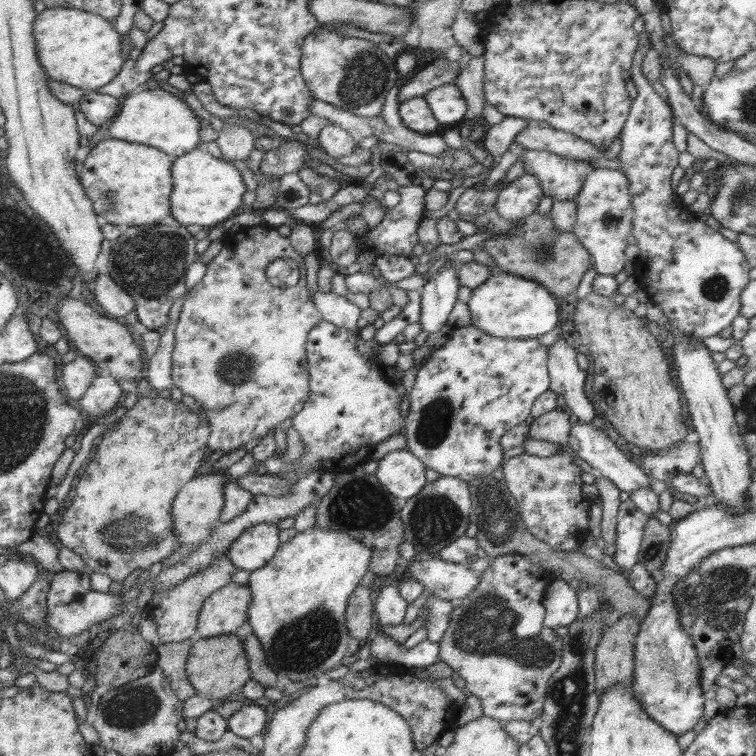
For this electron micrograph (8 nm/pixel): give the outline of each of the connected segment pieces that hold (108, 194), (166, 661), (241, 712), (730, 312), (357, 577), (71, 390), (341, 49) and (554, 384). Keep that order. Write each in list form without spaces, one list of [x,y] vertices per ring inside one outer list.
[[[102,140],[91,148],[83,162],[79,181],[92,201],[94,212],[106,222],[116,225],[140,226],[170,217],[170,193],[173,187],[171,166],[173,156],[153,146],[116,140]]]
[[[195,636],[182,642],[161,643],[157,647],[157,666],[163,670],[174,694],[182,701],[188,700],[198,692],[190,684],[186,674],[186,663],[191,646],[200,638]]]
[[[244,704],[227,720],[227,728],[244,739],[255,738],[262,735],[269,718],[270,710],[262,709],[259,705]]]
[[[646,32],[639,34],[639,40],[631,67],[631,79],[637,88],[637,94],[631,101],[628,119],[619,136],[621,150],[617,155],[620,160],[619,171],[629,180],[631,205],[634,207],[631,236],[636,238],[636,246],[641,249],[633,262],[633,276],[638,280],[639,288],[648,293],[650,302],[663,310],[674,331],[700,338],[718,335],[739,315],[742,290],[751,281],[748,277],[750,265],[737,243],[732,243],[698,218],[689,218],[682,213],[682,205],[676,202],[677,193],[670,185],[672,171],[678,166],[679,155],[672,140],[675,117],[672,107],[654,91],[641,71],[642,60],[651,47]]]
[[[314,524],[304,533],[297,533],[290,542],[281,544],[262,568],[251,571],[246,584],[252,593],[247,622],[263,646],[268,666],[277,675],[288,676],[300,686],[308,678],[316,678],[348,661],[356,642],[348,634],[345,612],[350,596],[369,571],[367,564],[372,553],[369,546],[354,541],[346,533],[320,529]]]
[[[78,354],[75,360],[62,367],[62,386],[66,390],[65,396],[68,399],[80,400],[99,372],[92,360]]]
[[[320,23],[314,33],[304,38],[301,49],[301,75],[306,81],[306,86],[311,94],[322,102],[333,104],[335,107],[343,108],[351,114],[362,117],[377,116],[389,99],[389,90],[394,85],[400,84],[400,74],[396,70],[396,60],[398,57],[388,58],[376,44],[360,39],[358,37],[344,37],[341,34],[346,28],[358,28],[348,23]]]
[[[561,338],[547,347],[547,371],[549,372],[549,390],[561,398],[561,407],[570,410],[578,422],[592,423],[597,415],[594,404],[584,393],[586,371],[578,367],[577,351]]]

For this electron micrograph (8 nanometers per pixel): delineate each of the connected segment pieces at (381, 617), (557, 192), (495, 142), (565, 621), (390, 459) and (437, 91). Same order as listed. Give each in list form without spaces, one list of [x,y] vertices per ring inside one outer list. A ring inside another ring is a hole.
[[[398,583],[376,589],[374,595],[375,621],[381,626],[398,626],[403,623],[408,602],[402,599]]]
[[[526,149],[519,160],[524,162],[525,172],[533,174],[539,180],[543,194],[550,196],[553,200],[575,200],[588,173],[593,169],[588,161],[576,160],[541,150]]]
[[[505,117],[500,124],[489,126],[479,144],[494,158],[499,159],[510,144],[515,141],[522,130],[526,130],[532,123],[517,117]]]
[[[550,579],[543,600],[546,627],[568,626],[579,617],[577,592],[566,580]]]
[[[408,449],[393,450],[377,461],[375,476],[398,499],[413,498],[426,486],[426,467]]]
[[[455,83],[438,84],[423,97],[440,125],[459,122],[466,116],[467,106]]]

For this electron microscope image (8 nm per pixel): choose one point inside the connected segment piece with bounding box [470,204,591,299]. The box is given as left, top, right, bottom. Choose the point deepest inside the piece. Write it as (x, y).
(537, 251)

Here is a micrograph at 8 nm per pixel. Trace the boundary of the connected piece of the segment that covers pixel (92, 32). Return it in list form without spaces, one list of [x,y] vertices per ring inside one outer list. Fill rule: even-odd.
[[[60,7],[46,9],[35,18],[33,35],[36,39],[36,49],[38,49],[37,58],[47,76],[52,80],[81,88],[83,91],[98,91],[101,86],[108,84],[117,76],[126,62],[121,55],[122,41],[120,33],[116,31],[116,26],[110,24],[106,19],[84,10]]]

